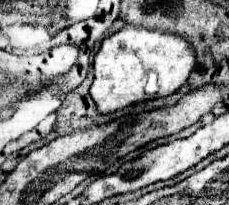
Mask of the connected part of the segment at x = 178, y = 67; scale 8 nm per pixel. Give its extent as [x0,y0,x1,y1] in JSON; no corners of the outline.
[90,24,196,114]

